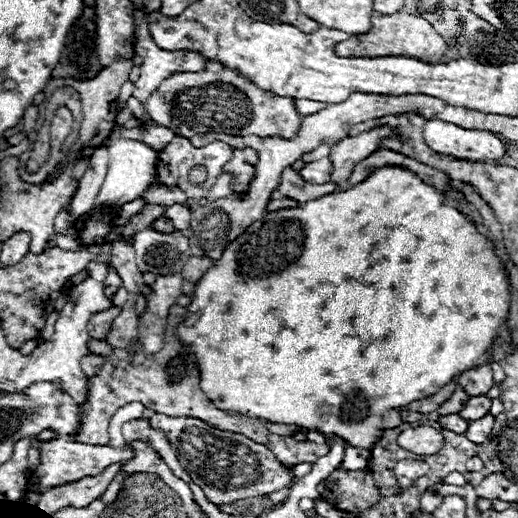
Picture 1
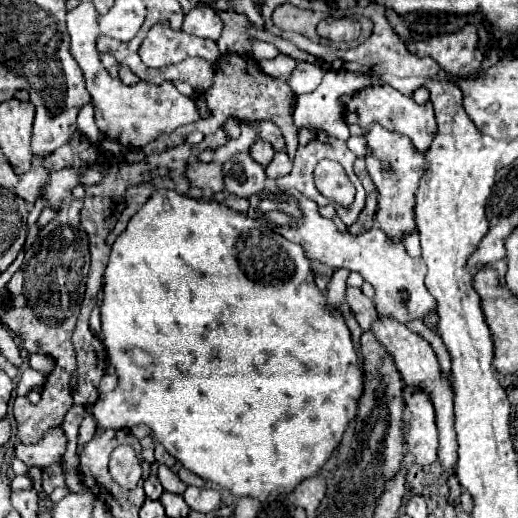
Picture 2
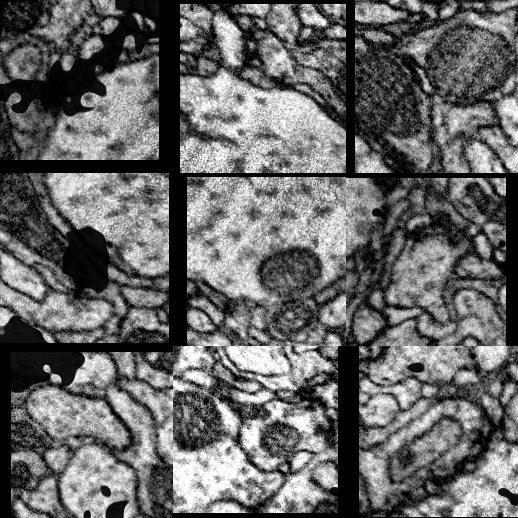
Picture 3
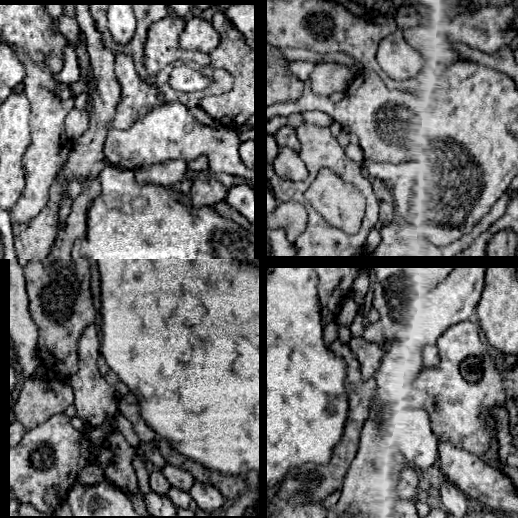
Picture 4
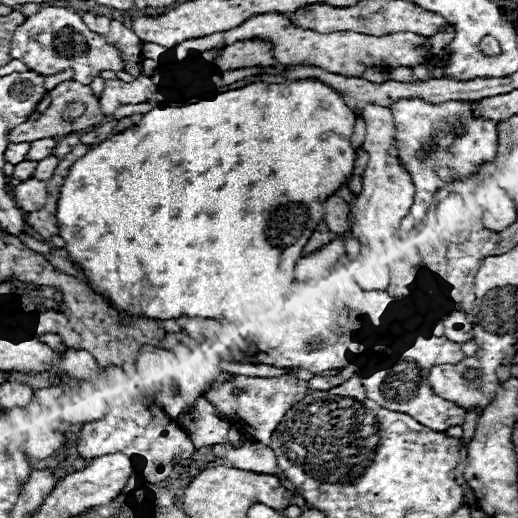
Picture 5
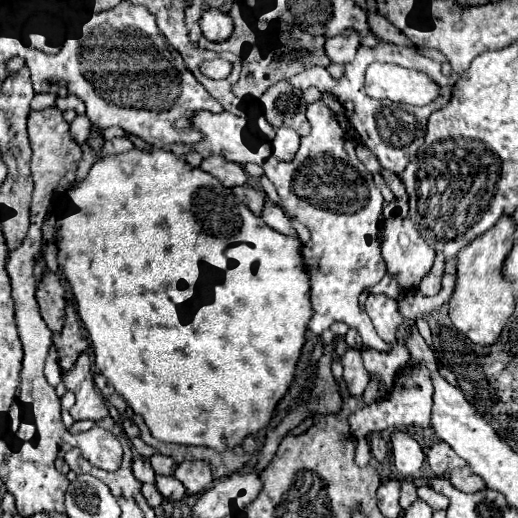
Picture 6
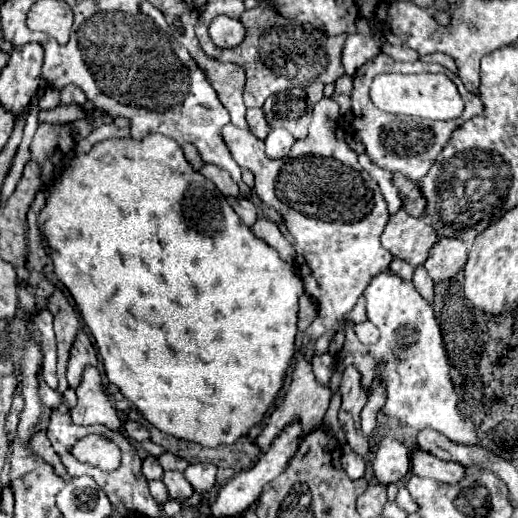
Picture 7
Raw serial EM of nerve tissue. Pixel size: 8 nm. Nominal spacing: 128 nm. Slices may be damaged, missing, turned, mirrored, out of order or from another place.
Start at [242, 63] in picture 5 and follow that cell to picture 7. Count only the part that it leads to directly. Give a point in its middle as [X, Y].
[66, 321]

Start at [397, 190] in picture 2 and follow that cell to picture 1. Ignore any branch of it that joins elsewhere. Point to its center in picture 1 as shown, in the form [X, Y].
[217, 99]

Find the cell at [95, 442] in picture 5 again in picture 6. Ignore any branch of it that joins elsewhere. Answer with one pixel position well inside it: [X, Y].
[409, 405]

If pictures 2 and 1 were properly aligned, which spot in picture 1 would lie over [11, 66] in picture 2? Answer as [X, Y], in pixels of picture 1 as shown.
[6, 446]

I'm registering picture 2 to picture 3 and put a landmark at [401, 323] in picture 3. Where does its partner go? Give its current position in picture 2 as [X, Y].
[209, 100]

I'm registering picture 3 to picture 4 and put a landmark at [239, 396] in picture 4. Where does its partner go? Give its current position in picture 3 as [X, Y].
[185, 163]

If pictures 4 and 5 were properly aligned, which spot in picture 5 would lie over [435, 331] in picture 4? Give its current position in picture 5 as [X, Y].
[193, 429]

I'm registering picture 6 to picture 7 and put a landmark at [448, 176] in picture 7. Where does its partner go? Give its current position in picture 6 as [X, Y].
[438, 170]

